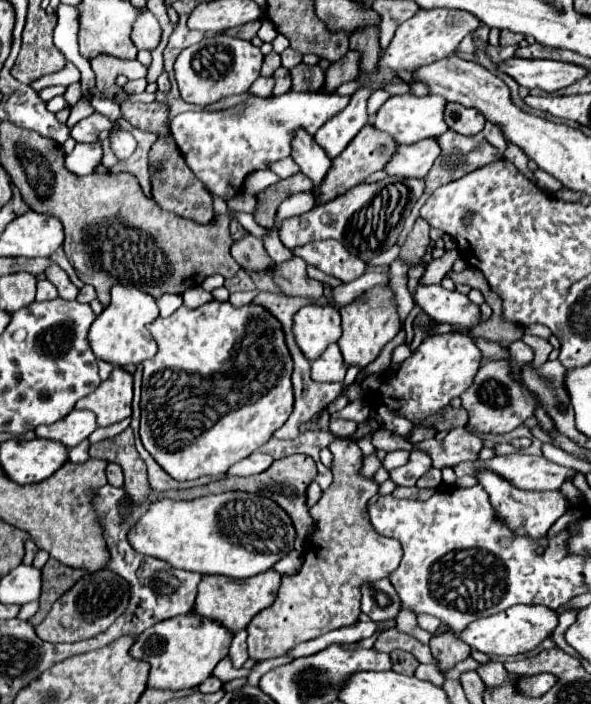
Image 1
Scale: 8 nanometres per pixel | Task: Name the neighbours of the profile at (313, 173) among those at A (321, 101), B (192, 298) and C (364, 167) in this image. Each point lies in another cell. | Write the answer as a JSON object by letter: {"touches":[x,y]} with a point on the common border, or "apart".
{"A":{"touches":[295,136]},"B":"apart","C":{"touches":[324,177]}}

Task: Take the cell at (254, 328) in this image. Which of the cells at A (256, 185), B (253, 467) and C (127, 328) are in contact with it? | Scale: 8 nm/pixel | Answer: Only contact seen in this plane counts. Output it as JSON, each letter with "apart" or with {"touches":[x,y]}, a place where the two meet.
{"A":"apart","B":{"touches":[241,460]},"C":{"touches":[153,339]}}

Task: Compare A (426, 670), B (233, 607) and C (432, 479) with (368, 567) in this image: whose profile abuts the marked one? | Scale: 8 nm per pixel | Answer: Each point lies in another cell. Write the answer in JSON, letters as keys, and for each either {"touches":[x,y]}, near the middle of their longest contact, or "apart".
{"A":"apart","B":{"touches":[268,605]},"C":"apart"}

